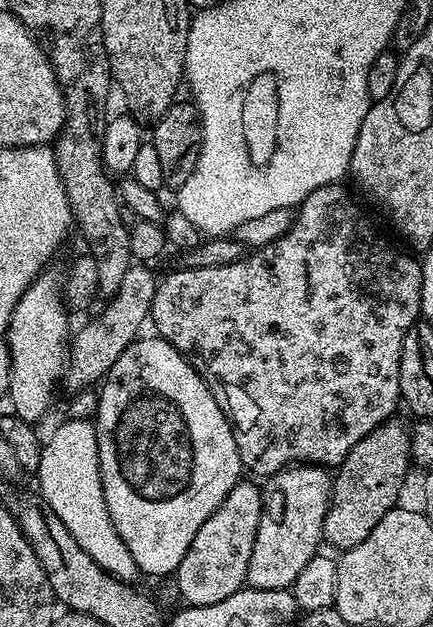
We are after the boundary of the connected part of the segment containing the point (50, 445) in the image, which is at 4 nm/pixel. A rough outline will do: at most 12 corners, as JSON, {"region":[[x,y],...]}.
{"region":[[68,418],[47,435],[39,497],[82,552],[138,571],[102,492],[98,436]]}

